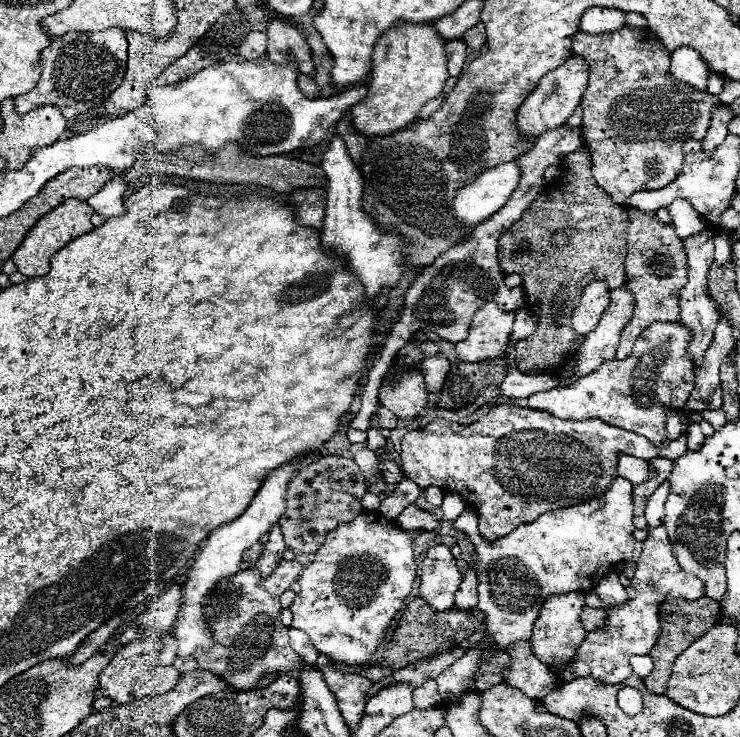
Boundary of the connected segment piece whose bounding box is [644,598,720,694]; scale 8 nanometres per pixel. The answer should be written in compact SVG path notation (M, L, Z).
M698 598L694 602L688 600L678 600L678 604L674 604L672 600L666 600L660 608L660 622L662 622L662 632L658 636L656 646L650 650L650 658L654 660L654 670L650 676L644 678L646 688L652 694L664 694L666 686L668 686L668 676L670 676L670 668L674 664L674 660L700 636L704 636L708 632L708 628L712 628L716 622L720 620L720 604L712 598Z

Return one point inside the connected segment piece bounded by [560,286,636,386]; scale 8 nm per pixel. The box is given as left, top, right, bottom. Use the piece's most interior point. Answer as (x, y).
(601, 343)

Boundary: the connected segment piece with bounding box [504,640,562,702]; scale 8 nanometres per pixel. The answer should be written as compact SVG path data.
M518 640L504 648L504 652L508 652L512 658L508 670L504 672L504 682L522 690L528 698L540 702L546 694L562 686L562 682L556 676L552 676L552 672L546 670L546 666L540 664L540 660L532 656L530 642Z

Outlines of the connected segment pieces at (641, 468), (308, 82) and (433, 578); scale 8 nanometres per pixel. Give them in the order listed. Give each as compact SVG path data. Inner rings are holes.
M620 456L618 476L630 480L632 486L638 486L638 484L648 480L648 462L634 458L634 456Z
M309 76L300 78L300 88L302 88L302 93L308 98L316 98L320 92L315 80Z
M434 546L428 550L420 572L420 596L436 610L454 606L454 594L460 586L462 574L448 546Z

